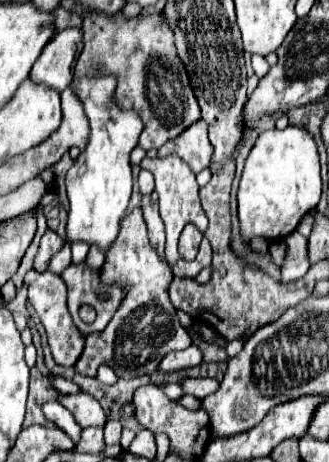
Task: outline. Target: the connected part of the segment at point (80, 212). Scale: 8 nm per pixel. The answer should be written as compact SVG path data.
M82 78L74 92L84 102L84 110L90 122L90 140L86 150L74 160L74 166L66 174L66 190L70 200L66 238L70 242L86 242L108 252L120 232L120 222L126 214L132 194L132 172L130 172L130 150L138 144L142 130L140 116L136 112L124 112L114 102L116 80L104 78Z

